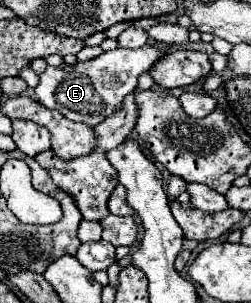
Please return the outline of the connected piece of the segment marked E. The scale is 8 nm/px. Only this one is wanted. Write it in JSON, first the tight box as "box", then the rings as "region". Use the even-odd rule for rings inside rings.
{"box":[34,45,162,127],"region":[[[144,45],[142,49],[114,49],[114,51],[106,51],[100,57],[92,59],[92,61],[80,61],[76,65],[62,65],[62,67],[48,67],[44,75],[40,75],[40,85],[34,89],[38,95],[38,101],[48,107],[48,109],[58,109],[64,117],[68,117],[70,121],[78,121],[78,123],[86,123],[90,127],[100,125],[106,117],[114,115],[118,109],[122,109],[124,105],[124,97],[128,93],[132,93],[138,85],[138,77],[146,71],[150,71],[150,67],[154,65],[154,61],[158,61],[162,57],[162,53],[158,51],[158,47],[148,47]],[[96,95],[102,97],[102,101],[96,101]]]}

